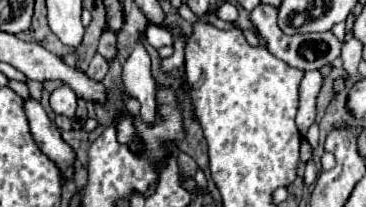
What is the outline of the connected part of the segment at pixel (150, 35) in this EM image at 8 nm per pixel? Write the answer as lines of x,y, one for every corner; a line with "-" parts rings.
148,25
146,37
151,47
163,47
163,45
171,45
173,43
173,37
171,37
171,33
166,27

